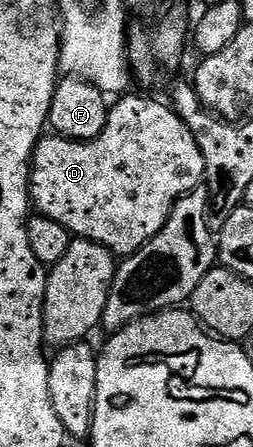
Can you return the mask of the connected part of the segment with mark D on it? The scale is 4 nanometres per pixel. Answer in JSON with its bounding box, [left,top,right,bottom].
[31,96,205,258]

